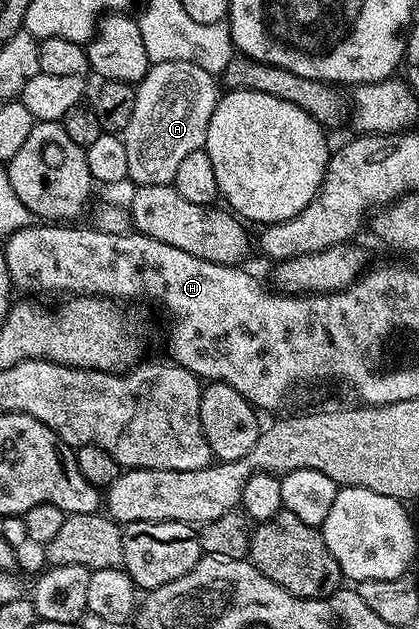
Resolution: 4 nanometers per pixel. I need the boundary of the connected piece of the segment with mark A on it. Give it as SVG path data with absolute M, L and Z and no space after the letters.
M158 62L149 64L148 74L136 85L134 115L130 115L130 123L122 134L126 147L128 181L133 186L172 184L182 159L186 159L186 155L190 155L190 151L204 148L206 131L210 127L210 115L214 115L214 107L221 96L217 78L210 71L204 71L194 63Z

